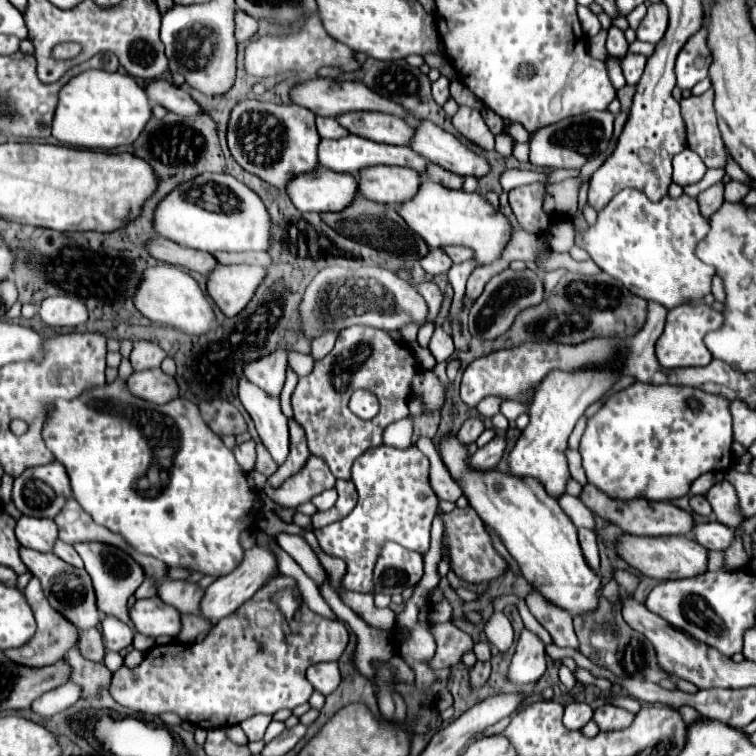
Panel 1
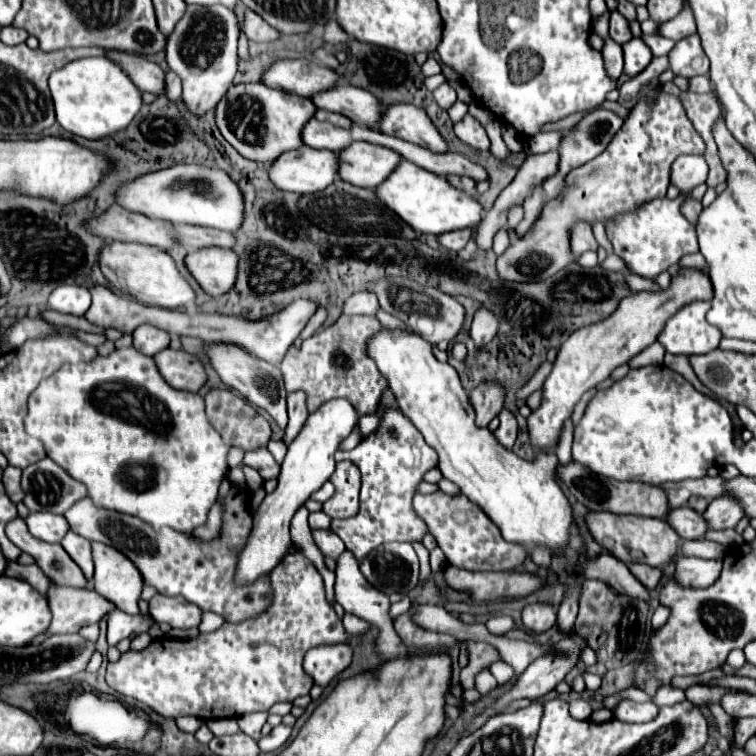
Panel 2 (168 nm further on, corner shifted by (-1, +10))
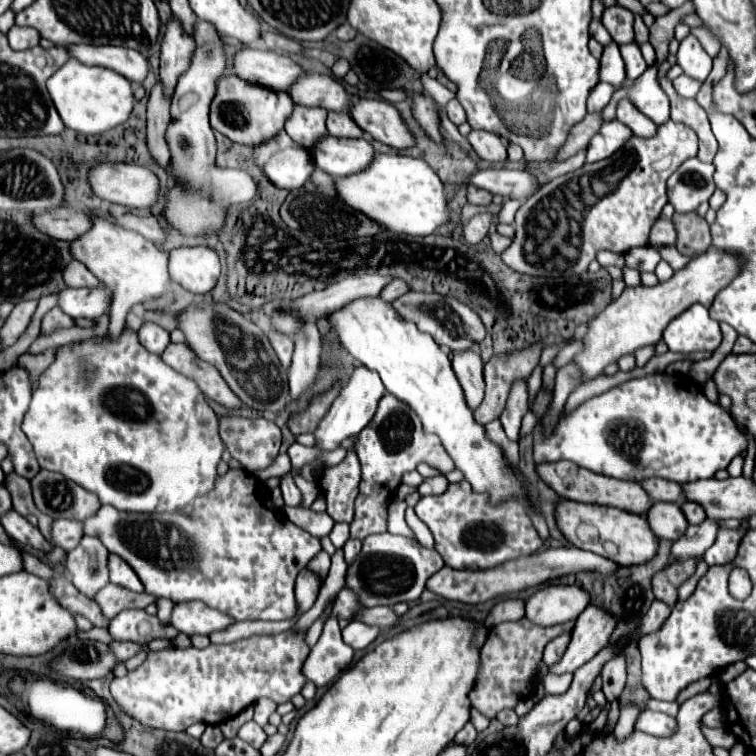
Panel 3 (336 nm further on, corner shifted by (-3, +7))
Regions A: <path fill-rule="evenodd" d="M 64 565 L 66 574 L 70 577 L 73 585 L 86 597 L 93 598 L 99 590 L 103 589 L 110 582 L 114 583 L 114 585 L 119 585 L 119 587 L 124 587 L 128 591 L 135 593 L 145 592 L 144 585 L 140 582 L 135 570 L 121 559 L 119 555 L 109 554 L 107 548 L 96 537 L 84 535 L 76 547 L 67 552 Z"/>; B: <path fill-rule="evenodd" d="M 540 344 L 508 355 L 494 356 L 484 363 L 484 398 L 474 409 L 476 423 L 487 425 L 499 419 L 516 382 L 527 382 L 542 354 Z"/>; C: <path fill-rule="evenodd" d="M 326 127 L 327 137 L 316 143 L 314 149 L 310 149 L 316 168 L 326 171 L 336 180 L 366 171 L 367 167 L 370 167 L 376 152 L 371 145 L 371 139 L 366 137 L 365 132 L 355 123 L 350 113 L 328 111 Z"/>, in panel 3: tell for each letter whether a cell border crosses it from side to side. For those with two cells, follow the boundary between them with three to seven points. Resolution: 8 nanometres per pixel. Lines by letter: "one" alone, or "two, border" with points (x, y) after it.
A: two, border (110, 554), (107, 557), (109, 582)
B: one
C: two, border (327, 134), (339, 138), (365, 137)

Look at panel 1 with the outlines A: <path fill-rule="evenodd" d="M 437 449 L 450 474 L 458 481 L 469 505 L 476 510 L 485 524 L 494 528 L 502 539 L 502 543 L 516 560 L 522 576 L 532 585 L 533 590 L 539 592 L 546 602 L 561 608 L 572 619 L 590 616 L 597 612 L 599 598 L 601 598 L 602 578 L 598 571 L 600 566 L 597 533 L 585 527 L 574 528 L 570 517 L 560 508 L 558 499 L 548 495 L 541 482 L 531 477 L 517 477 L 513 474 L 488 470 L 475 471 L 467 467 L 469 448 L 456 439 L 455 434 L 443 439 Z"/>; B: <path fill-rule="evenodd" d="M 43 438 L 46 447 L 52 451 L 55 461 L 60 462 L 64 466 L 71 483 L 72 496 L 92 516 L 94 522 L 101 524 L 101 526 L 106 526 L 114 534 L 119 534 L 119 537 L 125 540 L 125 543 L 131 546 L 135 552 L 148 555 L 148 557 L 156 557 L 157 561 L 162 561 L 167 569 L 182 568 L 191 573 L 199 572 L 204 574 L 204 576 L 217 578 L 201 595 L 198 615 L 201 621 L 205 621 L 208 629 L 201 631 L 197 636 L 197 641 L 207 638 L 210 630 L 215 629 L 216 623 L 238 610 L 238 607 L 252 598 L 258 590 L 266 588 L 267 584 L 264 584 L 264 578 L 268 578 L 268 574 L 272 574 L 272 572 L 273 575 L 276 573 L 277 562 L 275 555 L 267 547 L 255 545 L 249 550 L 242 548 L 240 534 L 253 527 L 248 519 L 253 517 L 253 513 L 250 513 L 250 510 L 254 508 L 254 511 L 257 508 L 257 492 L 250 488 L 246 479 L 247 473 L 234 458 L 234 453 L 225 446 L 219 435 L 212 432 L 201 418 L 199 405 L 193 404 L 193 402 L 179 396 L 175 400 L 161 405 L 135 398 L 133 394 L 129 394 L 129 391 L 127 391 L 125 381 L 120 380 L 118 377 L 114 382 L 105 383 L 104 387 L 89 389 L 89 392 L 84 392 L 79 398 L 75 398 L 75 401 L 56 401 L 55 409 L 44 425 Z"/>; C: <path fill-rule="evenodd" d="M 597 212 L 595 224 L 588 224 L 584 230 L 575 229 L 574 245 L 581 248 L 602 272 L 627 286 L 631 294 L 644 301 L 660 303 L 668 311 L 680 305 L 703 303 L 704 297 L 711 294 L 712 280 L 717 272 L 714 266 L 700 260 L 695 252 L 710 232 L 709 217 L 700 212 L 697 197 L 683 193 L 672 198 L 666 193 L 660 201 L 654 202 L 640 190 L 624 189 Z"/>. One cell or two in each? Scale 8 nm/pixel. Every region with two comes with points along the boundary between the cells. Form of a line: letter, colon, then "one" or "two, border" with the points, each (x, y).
A: two, border (575, 528), (583, 557), (597, 572)
B: two, border (245, 550), (242, 560), (235, 568), (225, 576), (217, 579)
C: one

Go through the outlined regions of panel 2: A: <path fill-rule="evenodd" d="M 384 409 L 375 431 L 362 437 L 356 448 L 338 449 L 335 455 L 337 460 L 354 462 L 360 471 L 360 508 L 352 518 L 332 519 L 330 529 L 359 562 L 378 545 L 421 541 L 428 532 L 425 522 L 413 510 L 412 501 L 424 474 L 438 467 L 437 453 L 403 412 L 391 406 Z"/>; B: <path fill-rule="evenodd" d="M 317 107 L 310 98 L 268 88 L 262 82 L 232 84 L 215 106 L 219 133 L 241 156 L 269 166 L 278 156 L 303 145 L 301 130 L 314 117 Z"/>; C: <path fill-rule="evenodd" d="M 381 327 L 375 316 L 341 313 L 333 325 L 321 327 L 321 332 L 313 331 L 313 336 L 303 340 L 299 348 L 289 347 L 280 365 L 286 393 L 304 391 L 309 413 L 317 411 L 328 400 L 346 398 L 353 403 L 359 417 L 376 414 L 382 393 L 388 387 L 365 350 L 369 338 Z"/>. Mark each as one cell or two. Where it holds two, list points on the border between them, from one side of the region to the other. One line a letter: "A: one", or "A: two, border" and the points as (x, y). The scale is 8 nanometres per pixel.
A: one
B: one
C: one

